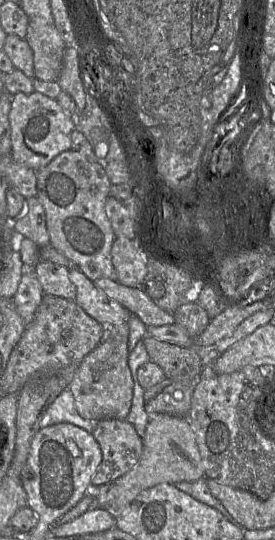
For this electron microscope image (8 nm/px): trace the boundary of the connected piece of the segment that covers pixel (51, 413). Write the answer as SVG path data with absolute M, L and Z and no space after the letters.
M65 389L45 409L40 418L39 427L43 428L59 423L71 423L92 433L96 427L97 421L82 418L75 408L71 391Z

